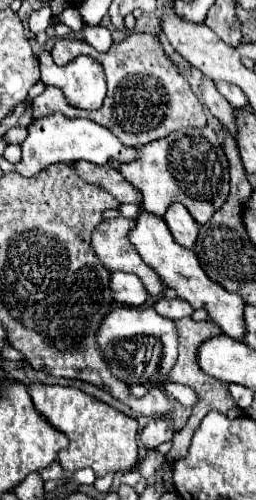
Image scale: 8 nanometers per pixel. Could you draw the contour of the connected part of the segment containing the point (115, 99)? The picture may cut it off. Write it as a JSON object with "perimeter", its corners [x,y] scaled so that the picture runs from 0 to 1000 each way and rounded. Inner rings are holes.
{"perimeter":[[[520,58],[520,62],[504,62],[488,70],[488,78],[473,78],[465,86],[441,86],[418,106],[371,102],[332,78],[316,78],[316,82],[309,78],[223,78],[215,90],[207,90],[207,98],[199,98],[199,110],[207,110],[207,122],[230,134],[262,130],[301,110],[363,110],[410,134],[410,154],[418,154],[418,178],[426,182],[418,182],[418,194],[410,194],[410,202],[402,202],[402,210],[387,218],[332,222],[332,218],[270,210],[238,178],[223,178],[223,174],[176,174],[176,182],[129,202],[129,234],[137,238],[152,238],[168,230],[191,230],[191,226],[246,226],[262,234],[332,234],[332,238],[371,242],[395,254],[418,254],[488,294],[574,290],[590,282],[613,282],[613,278],[637,278],[637,274],[668,270],[676,262],[730,258],[730,254],[793,254],[809,246],[801,218],[777,206],[770,190],[754,186],[754,178],[746,178],[746,170],[730,162],[730,150],[715,146],[715,134],[691,130],[691,126],[676,126],[660,118],[660,110],[637,98],[637,86],[629,86],[629,78],[613,70]]]}

